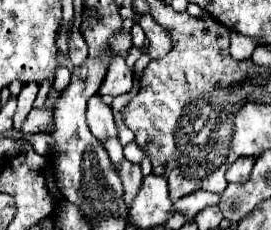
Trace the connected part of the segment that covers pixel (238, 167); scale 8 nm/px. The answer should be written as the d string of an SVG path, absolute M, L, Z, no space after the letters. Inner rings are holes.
M250 158L236 160L236 162L228 168L228 172L226 172L226 180L228 180L228 182L236 182L236 184L246 182L248 176L250 176L250 172L252 172L252 164L254 164L254 160L250 160Z

